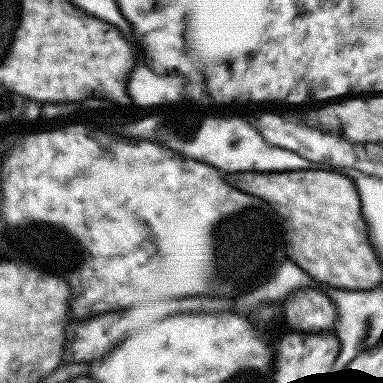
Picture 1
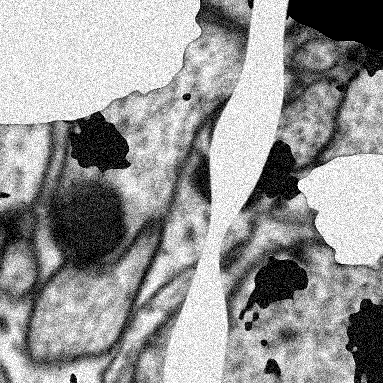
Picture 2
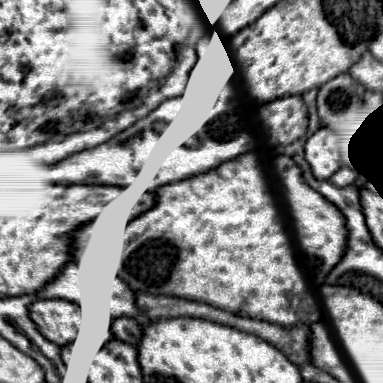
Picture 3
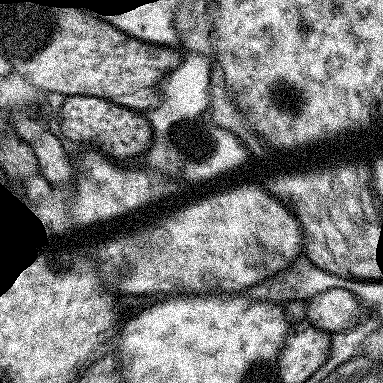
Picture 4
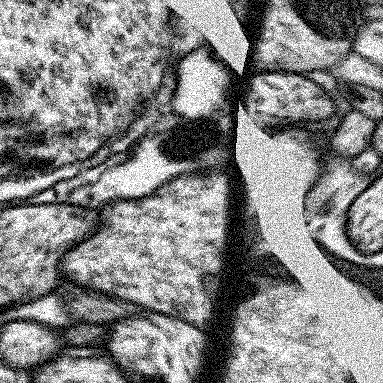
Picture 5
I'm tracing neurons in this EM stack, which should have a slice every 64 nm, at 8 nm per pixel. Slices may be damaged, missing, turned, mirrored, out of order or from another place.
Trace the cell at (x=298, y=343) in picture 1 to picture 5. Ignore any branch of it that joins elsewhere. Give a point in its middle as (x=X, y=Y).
(x=74, y=379)

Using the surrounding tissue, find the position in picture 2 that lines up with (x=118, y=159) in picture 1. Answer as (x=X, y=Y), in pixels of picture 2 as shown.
(x=191, y=111)

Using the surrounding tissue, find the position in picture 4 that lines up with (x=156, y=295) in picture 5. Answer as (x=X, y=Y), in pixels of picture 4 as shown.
(x=231, y=274)

